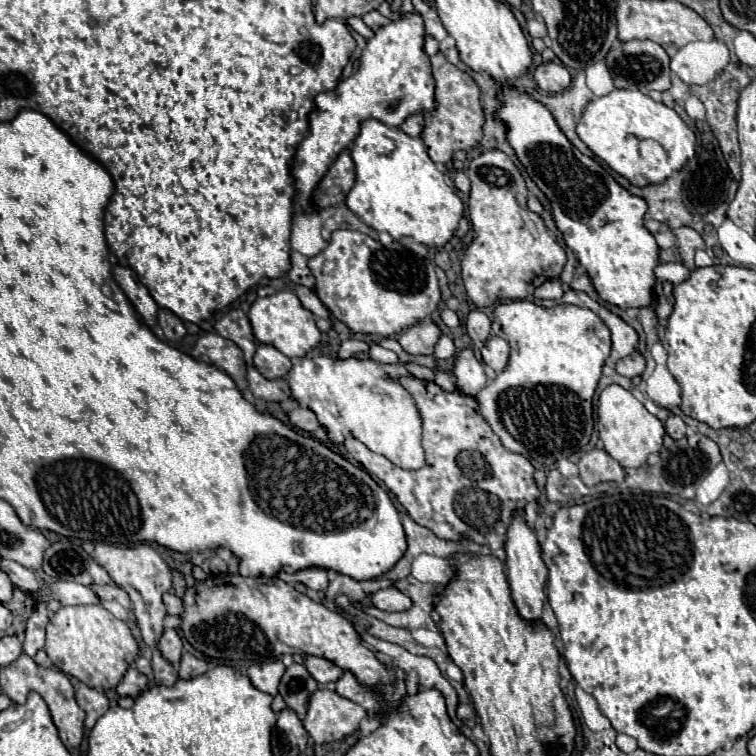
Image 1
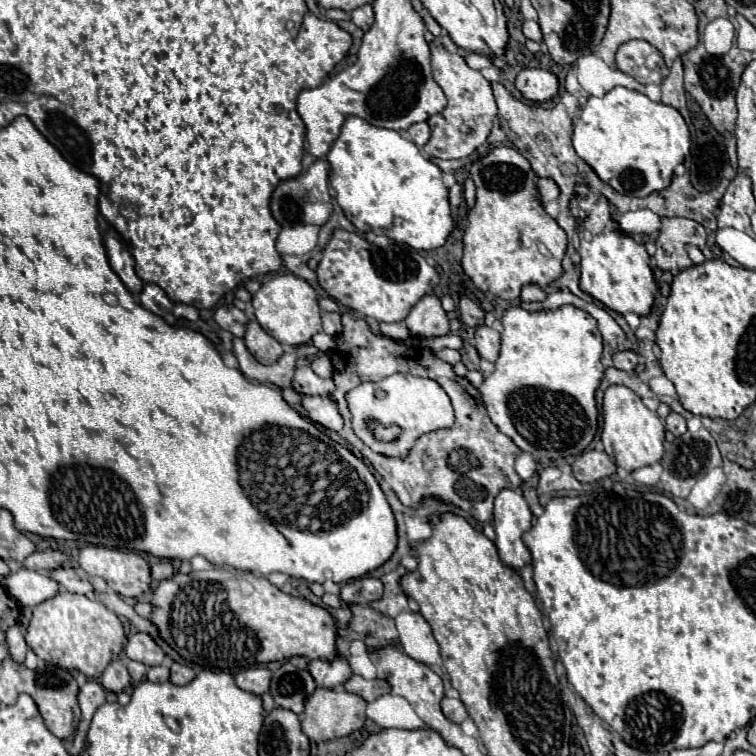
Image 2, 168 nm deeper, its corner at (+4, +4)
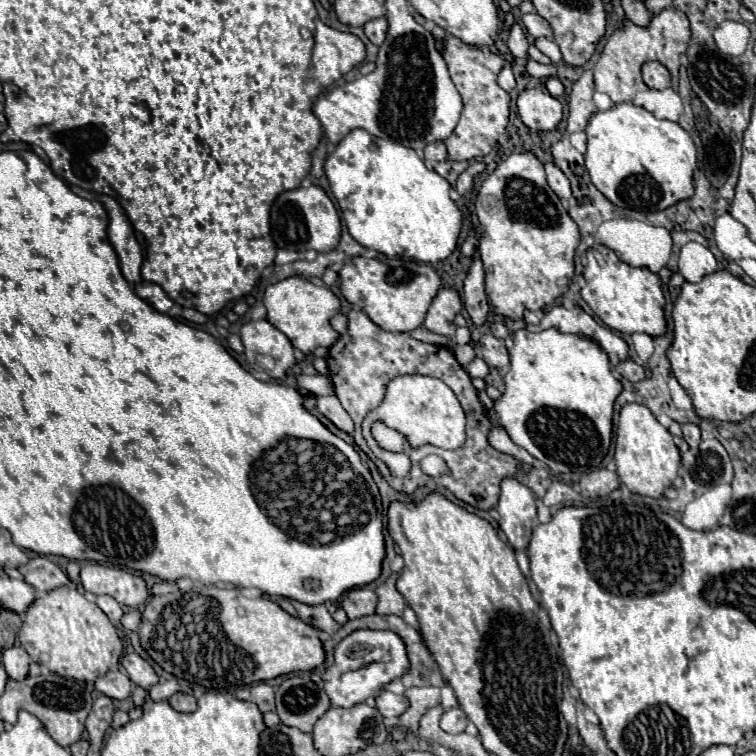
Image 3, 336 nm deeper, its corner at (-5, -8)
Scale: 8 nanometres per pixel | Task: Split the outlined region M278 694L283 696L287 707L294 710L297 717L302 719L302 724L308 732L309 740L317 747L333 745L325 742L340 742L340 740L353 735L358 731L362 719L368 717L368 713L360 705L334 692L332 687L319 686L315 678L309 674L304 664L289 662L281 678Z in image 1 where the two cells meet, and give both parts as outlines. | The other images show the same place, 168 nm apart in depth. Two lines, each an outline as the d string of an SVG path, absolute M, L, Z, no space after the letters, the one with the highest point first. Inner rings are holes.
M289 662L281 678L278 694L283 696L287 707L294 710L297 717L304 719L310 696L319 688L317 681L304 664Z
M321 686L311 696L308 702L308 709L306 716L302 719L302 724L305 730L308 732L309 740L313 744L319 744L317 747L333 745L325 742L340 742L340 740L353 735L358 731L362 719L366 719L368 713L360 705L360 703L353 702L343 696L339 696L337 692L334 692L332 687Z

